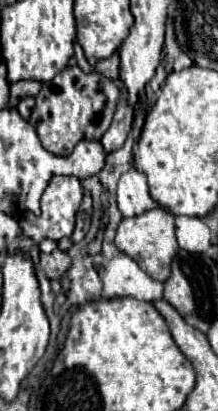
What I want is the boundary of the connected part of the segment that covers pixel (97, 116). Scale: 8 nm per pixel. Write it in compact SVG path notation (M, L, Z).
M70 66L56 74L56 78L52 78L50 82L42 84L28 122L36 128L38 138L48 152L56 156L68 156L80 140L100 140L104 136L104 132L112 124L118 96L120 90L110 78L98 72L84 74L78 66Z

